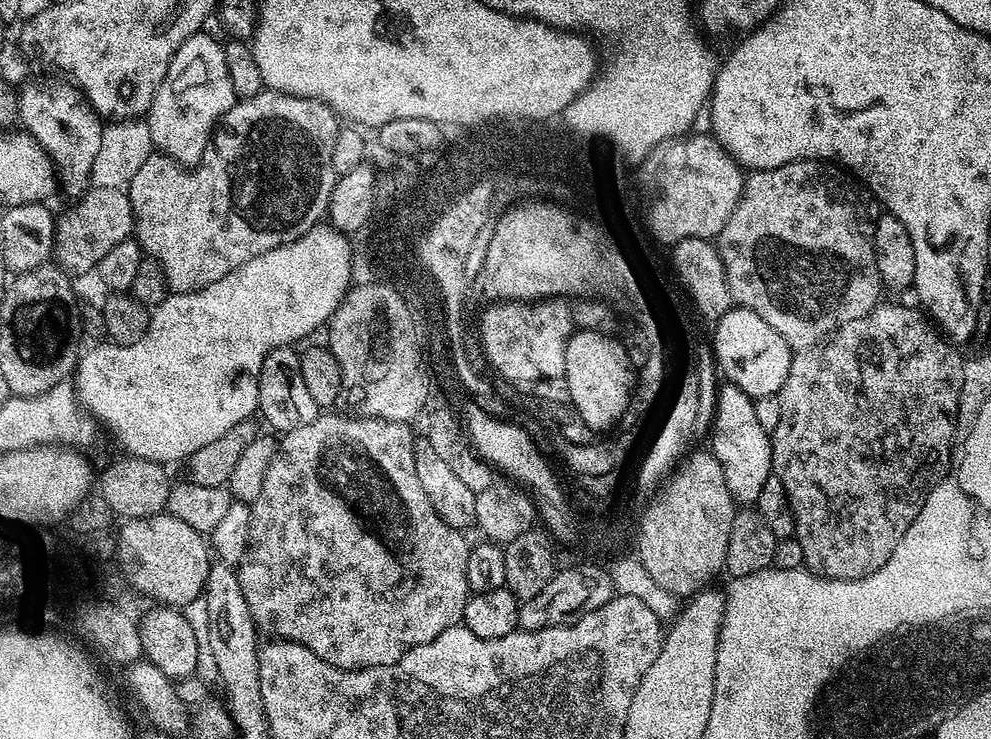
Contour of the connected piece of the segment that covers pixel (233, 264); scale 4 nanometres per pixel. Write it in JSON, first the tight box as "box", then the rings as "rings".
{"box":[126,154,256,293],"rings":[[[153,154],[138,174],[127,184],[126,191],[132,203],[134,236],[141,249],[151,259],[160,263],[164,278],[173,293],[197,292],[210,282],[226,278],[235,268],[241,268],[247,260],[256,255],[256,239],[244,224],[236,222],[228,213],[225,190],[219,186],[205,186],[195,171],[163,154]]]}

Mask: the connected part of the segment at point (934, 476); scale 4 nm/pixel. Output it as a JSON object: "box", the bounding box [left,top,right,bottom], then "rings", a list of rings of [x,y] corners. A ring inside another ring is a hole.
{"box":[772,304,965,580],"rings":[[[883,304],[873,308],[867,316],[836,328],[823,342],[797,351],[789,362],[789,372],[778,393],[778,400],[784,403],[784,436],[772,440],[772,466],[788,495],[794,538],[802,548],[803,567],[813,576],[826,580],[859,580],[869,572],[877,572],[891,558],[906,530],[910,530],[916,521],[925,498],[932,493],[932,487],[945,479],[952,467],[954,441],[958,436],[960,391],[964,385],[965,361],[960,360],[961,349],[937,331],[923,311],[915,312],[904,304]]]}

